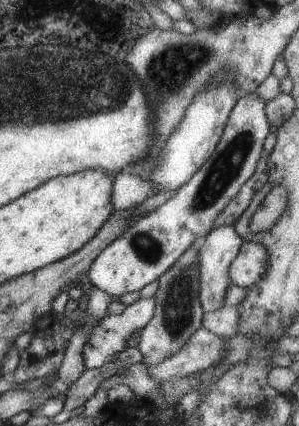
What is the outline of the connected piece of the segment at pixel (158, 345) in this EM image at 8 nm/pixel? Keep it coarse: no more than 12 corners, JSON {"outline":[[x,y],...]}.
{"outline":[[199,239],[159,277],[137,349],[145,365],[202,327]]}

